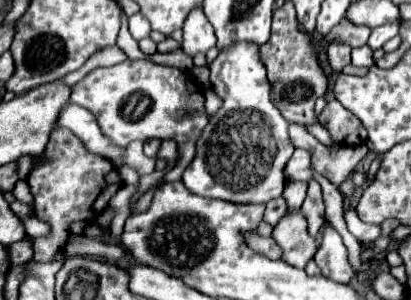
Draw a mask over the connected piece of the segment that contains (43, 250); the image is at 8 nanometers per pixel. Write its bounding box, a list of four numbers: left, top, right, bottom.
[27,128,121,262]

